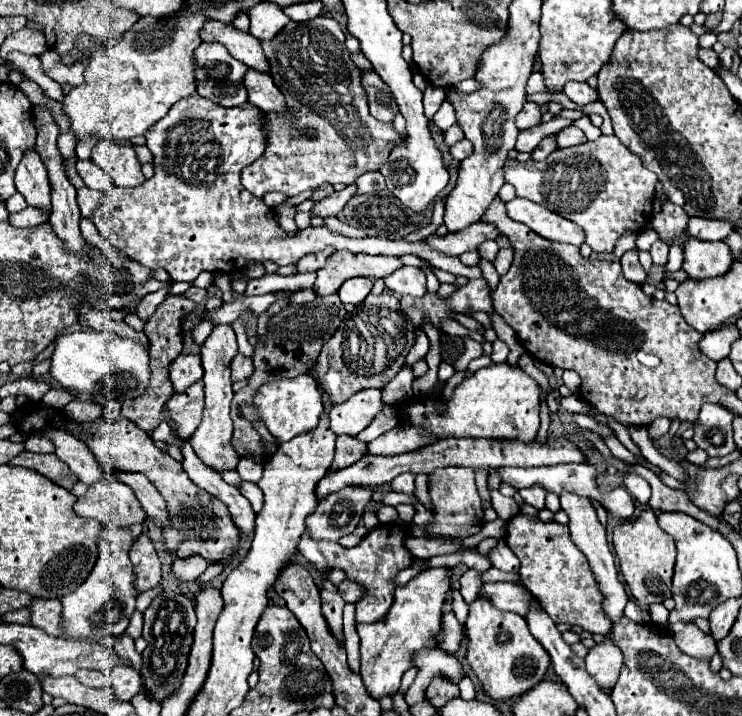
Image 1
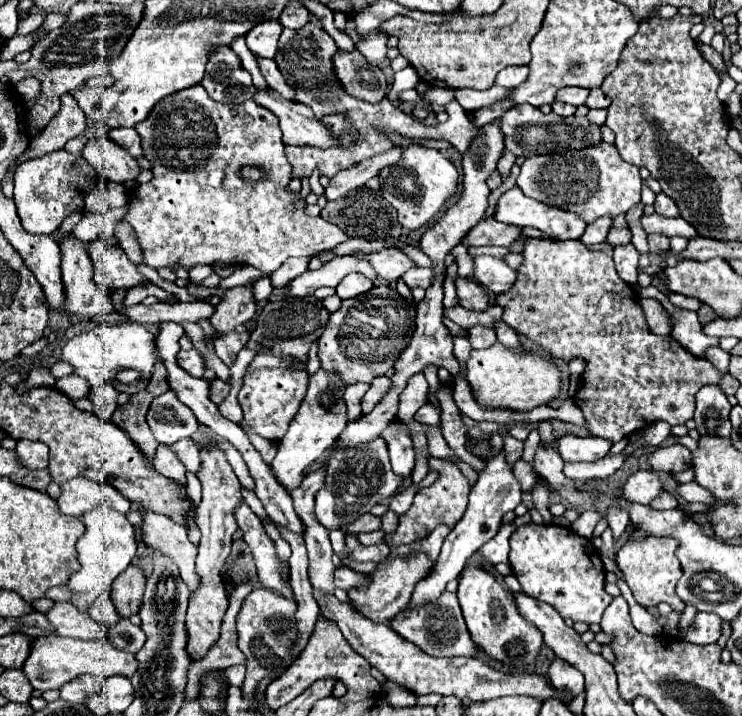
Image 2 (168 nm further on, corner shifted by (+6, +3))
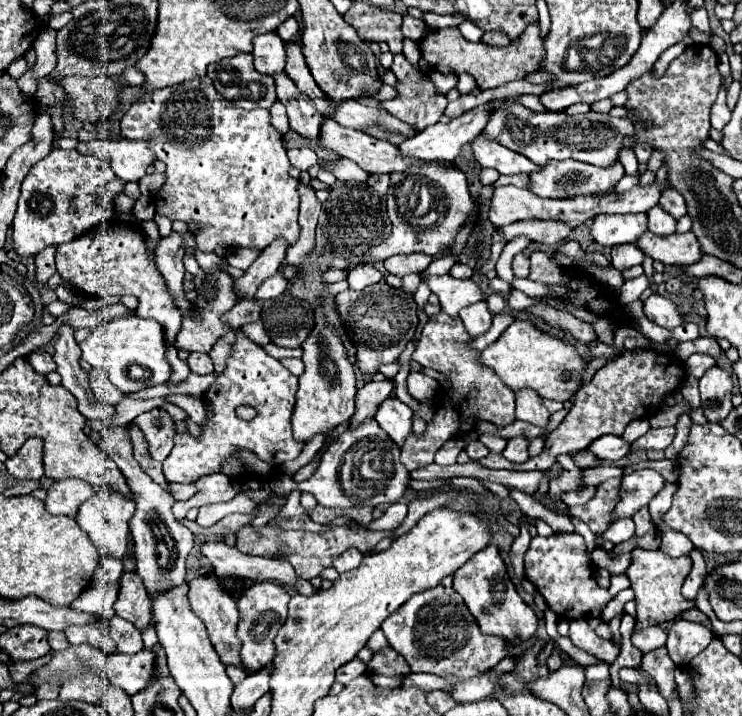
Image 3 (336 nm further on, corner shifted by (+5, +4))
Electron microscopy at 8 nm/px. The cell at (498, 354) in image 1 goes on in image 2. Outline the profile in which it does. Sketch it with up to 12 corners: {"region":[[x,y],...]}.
{"region":[[483,324],[467,330],[473,348],[489,348],[497,342],[495,330]]}

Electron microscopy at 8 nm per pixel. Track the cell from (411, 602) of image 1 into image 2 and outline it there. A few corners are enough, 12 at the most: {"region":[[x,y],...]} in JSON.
{"region":[[505,456],[485,462],[465,516],[445,538],[411,606],[439,598],[467,558],[521,504]]}

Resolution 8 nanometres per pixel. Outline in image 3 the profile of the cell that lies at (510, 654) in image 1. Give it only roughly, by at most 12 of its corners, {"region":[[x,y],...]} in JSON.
{"region":[[498,547],[454,573],[484,635],[530,641],[538,619],[512,585]]}

